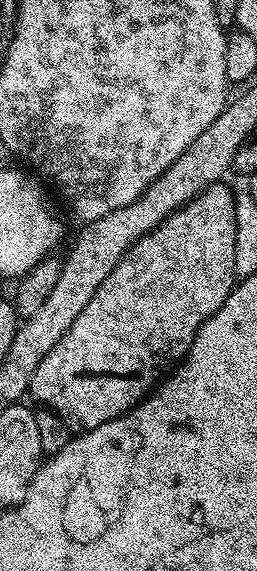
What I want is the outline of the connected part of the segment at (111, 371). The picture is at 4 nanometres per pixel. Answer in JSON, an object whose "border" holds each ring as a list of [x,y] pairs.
{"border":[[[221,180],[204,188],[186,206],[180,207],[167,216],[154,230],[136,240],[112,272],[105,277],[104,282],[96,288],[92,300],[88,300],[88,305],[85,306],[84,312],[80,312],[80,316],[76,316],[76,320],[72,320],[72,328],[68,328],[68,332],[64,332],[64,336],[60,336],[56,348],[52,348],[52,352],[48,352],[48,356],[44,356],[44,360],[40,360],[40,365],[36,367],[36,373],[32,375],[32,384],[28,391],[29,397],[31,399],[34,397],[38,404],[51,410],[60,420],[64,420],[64,424],[70,427],[71,431],[81,432],[100,428],[100,424],[108,424],[108,420],[119,418],[121,414],[128,413],[131,408],[138,405],[147,394],[159,385],[163,375],[186,357],[186,353],[190,351],[192,340],[198,329],[204,324],[204,320],[213,316],[220,308],[220,304],[224,304],[224,300],[228,300],[228,296],[236,285],[234,269],[236,268],[236,204],[238,198],[225,184],[226,182]]]}

